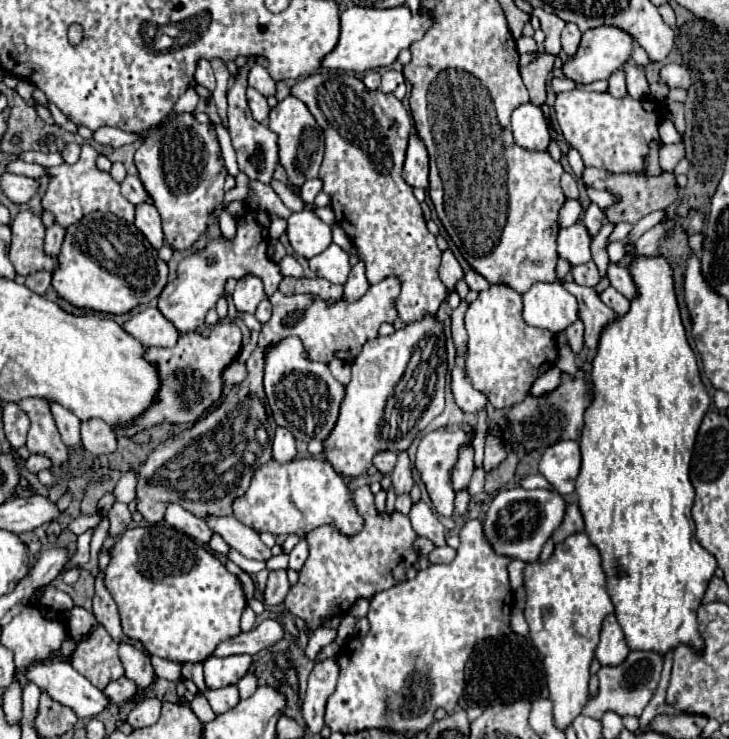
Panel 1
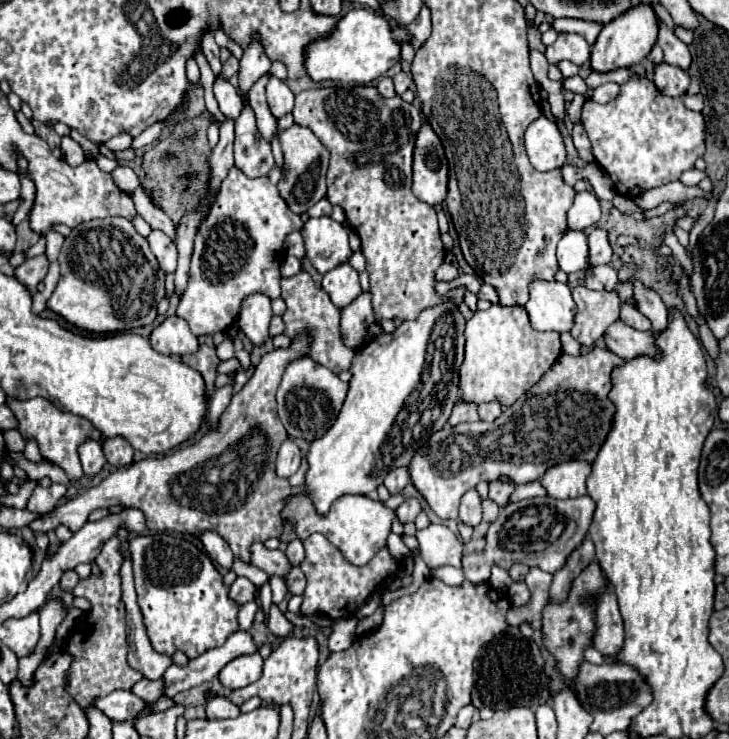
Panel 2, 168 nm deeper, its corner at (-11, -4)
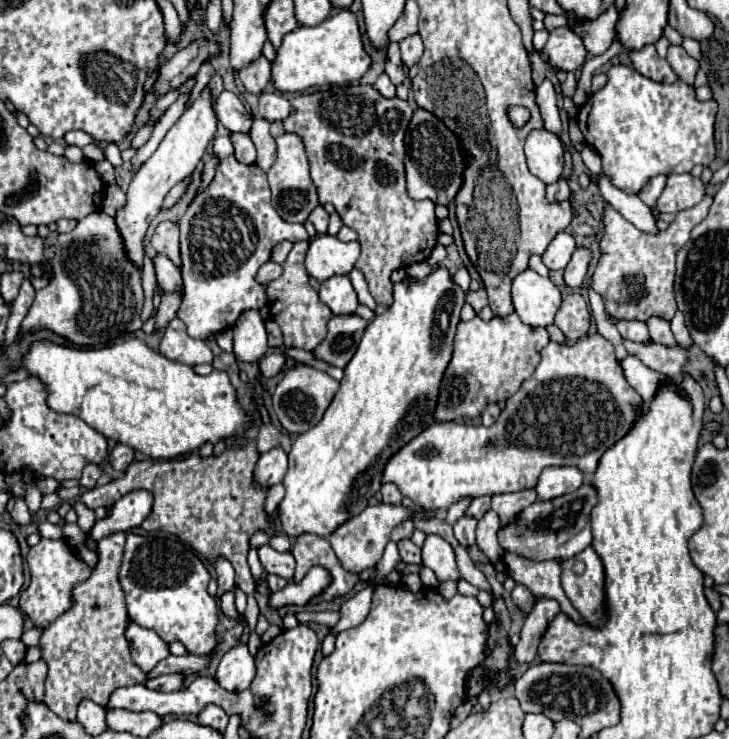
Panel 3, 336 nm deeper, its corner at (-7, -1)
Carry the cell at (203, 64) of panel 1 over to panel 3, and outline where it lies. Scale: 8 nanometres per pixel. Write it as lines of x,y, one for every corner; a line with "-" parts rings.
227,89
221,91
215,99
215,115
229,131
249,133
249,129
251,129
253,117
245,111
239,97

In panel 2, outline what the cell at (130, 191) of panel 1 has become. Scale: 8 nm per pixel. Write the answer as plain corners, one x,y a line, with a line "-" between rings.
141,186
133,192
133,202
135,202
135,208
137,208
139,216
143,216
143,220
145,220
153,230
161,230
161,232
165,232
171,240
175,240
175,224
173,224
173,220
171,220
161,208
155,208
155,206
151,204
151,200
147,198
147,194
143,192

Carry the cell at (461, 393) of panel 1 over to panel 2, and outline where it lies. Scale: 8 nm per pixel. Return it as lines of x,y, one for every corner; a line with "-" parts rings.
483,404
479,406
479,416
485,422
493,422
497,416
501,416
501,404

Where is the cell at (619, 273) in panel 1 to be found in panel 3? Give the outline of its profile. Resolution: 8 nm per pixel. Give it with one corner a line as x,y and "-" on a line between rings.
653,315
649,321
647,321
647,327
649,327
649,335
653,341
657,343
663,343
663,345
675,345
675,337
671,333
671,325
667,319
663,317
657,317

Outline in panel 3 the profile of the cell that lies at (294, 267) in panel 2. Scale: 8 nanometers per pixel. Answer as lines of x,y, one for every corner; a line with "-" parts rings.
269,261
269,263
265,263
261,269
259,269
259,273
257,273
257,281
261,281
261,283
271,283
273,279
277,279
279,275
281,275
281,265
279,263
273,263
273,261

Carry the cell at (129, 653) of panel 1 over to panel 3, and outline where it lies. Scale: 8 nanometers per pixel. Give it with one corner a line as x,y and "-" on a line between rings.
129,621
125,637
131,647
133,663
139,665
143,673
149,673
151,667
159,663
159,659
165,659
169,655
169,645
155,631
139,627
135,621

